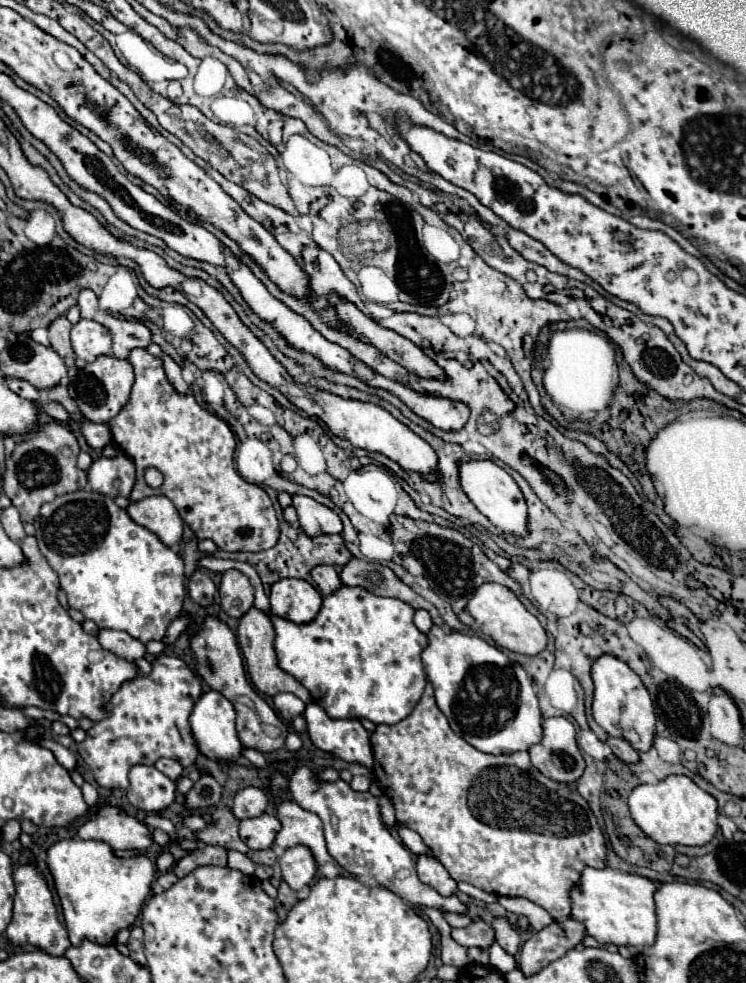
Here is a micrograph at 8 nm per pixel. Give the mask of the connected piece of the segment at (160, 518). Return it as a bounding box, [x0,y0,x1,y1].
[128,496,184,548]

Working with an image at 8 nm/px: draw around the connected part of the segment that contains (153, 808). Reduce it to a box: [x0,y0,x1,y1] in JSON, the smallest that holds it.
[126,766,174,812]

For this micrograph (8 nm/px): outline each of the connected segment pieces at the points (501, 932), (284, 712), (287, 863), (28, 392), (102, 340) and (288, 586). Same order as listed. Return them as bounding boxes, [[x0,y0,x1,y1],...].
[[492,918,520,954],[274,692,306,720],[278,846,318,892],[9,379,39,401],[70,320,112,362],[270,578,322,624]]

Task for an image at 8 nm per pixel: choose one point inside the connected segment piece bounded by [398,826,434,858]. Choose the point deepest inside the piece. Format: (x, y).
(409, 837)

